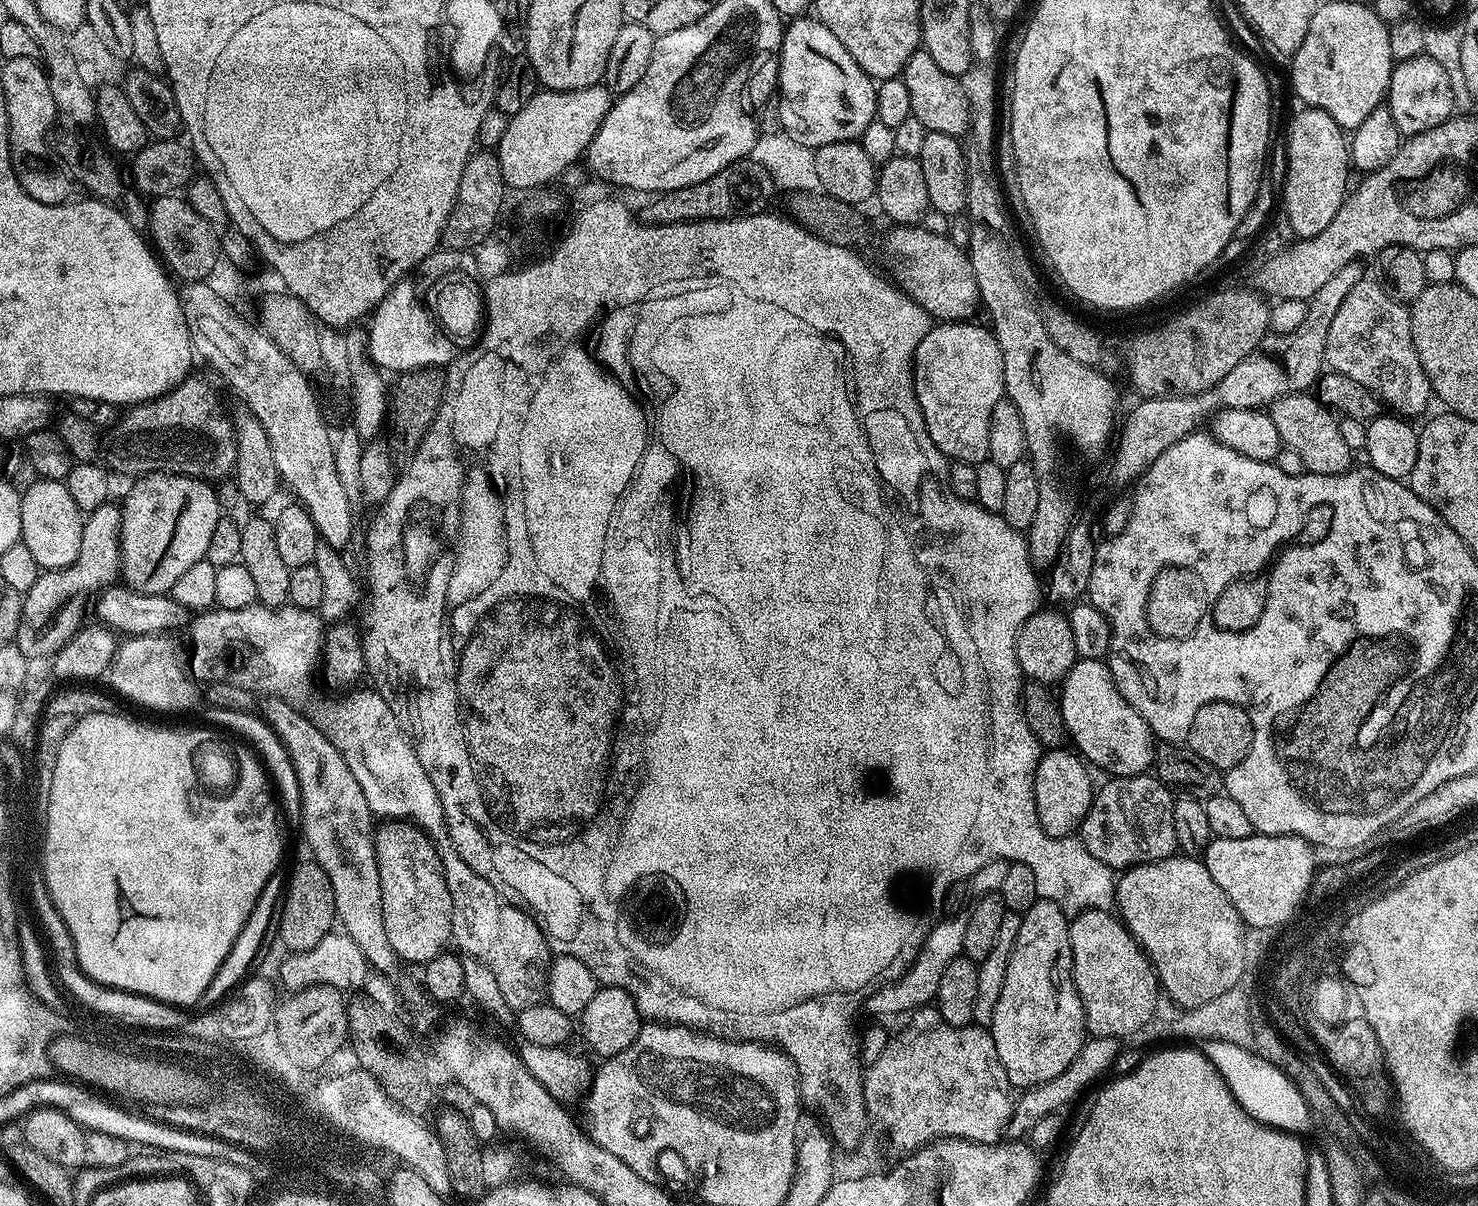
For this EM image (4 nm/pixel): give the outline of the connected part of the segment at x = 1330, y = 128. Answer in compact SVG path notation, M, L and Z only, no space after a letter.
M1307 106L1301 107L1301 109L1301 112L1288 124L1288 173L1284 176L1285 213L1283 212L1283 215L1288 221L1289 229L1293 233L1296 231L1297 237L1303 238L1322 234L1322 230L1326 230L1326 226L1330 226L1334 214L1338 214L1345 196L1349 193L1346 178L1350 171L1350 157L1348 154L1349 141L1346 139L1345 129L1340 128L1338 122L1334 122L1334 118L1330 118L1330 114Z

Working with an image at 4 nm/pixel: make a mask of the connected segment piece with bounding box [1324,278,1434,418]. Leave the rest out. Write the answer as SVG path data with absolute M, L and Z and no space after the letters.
M1361 280L1338 306L1338 314L1330 322L1330 334L1326 334L1324 359L1331 371L1366 386L1401 417L1413 418L1427 406L1428 399L1433 399L1434 393L1414 350L1412 317L1405 305L1390 298L1373 280Z

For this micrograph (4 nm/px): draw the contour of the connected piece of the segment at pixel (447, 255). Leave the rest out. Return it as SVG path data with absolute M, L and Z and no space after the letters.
M444 248L431 252L418 267L403 276L401 280L387 292L371 313L372 325L366 328L368 336L368 356L380 370L385 373L403 374L417 368L440 368L452 363L458 349L450 342L445 332L436 327L428 306L428 291L439 280L448 276L471 276L481 271L477 257L471 251L455 252L453 248Z

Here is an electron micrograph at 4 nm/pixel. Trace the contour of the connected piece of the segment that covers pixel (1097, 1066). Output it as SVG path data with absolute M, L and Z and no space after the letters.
M1092 1036L1085 1039L1082 1050L1078 1050L1074 1062L1070 1062L1070 1066L1066 1066L1066 1070L1062 1070L1062 1074L1058 1074L1058 1078L1050 1078L1050 1082L1042 1082L1036 1088L1019 1093L1012 1109L1007 1135L1012 1138L1027 1137L1032 1128L1047 1115L1059 1113L1066 1109L1064 1107L1067 1104L1074 1103L1115 1062L1116 1055L1120 1052L1120 1044L1121 1041L1114 1036Z

